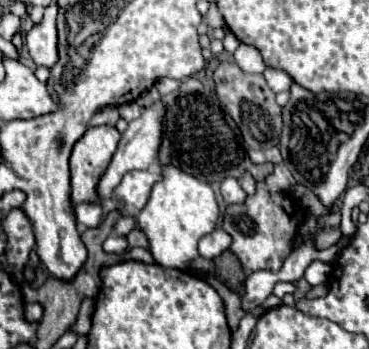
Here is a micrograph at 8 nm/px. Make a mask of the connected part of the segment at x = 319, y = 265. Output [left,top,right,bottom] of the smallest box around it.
[305,262,331,286]

